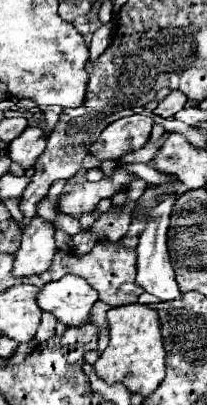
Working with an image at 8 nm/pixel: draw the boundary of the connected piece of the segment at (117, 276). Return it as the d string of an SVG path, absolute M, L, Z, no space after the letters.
M132 213L132 223L130 223L130 229L128 233L120 239L120 241L98 241L94 245L94 249L82 257L70 253L70 251L56 251L54 255L54 261L52 265L44 271L44 273L38 273L38 275L32 275L28 277L26 281L30 281L34 287L42 289L48 281L54 281L54 279L60 279L64 275L78 275L78 277L84 277L100 295L100 299L112 307L116 305L124 305L124 303L136 303L138 297L144 293L144 289L136 283L136 245L138 245L138 235L144 231L148 219L140 213Z

